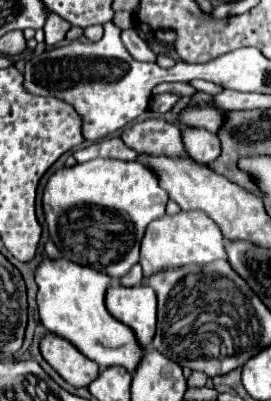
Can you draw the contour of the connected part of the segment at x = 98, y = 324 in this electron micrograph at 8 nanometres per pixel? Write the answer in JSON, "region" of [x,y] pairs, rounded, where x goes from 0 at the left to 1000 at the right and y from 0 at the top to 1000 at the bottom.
{"region":[[[159,643],[129,673],[129,703],[144,718],[144,793],[181,828],[247,843],[373,918],[454,913],[476,928],[498,928],[513,893],[535,883],[535,873],[506,858],[483,818],[402,788],[387,768],[387,728],[410,708],[410,693],[395,683],[321,663],[292,663],[240,643]]]}

